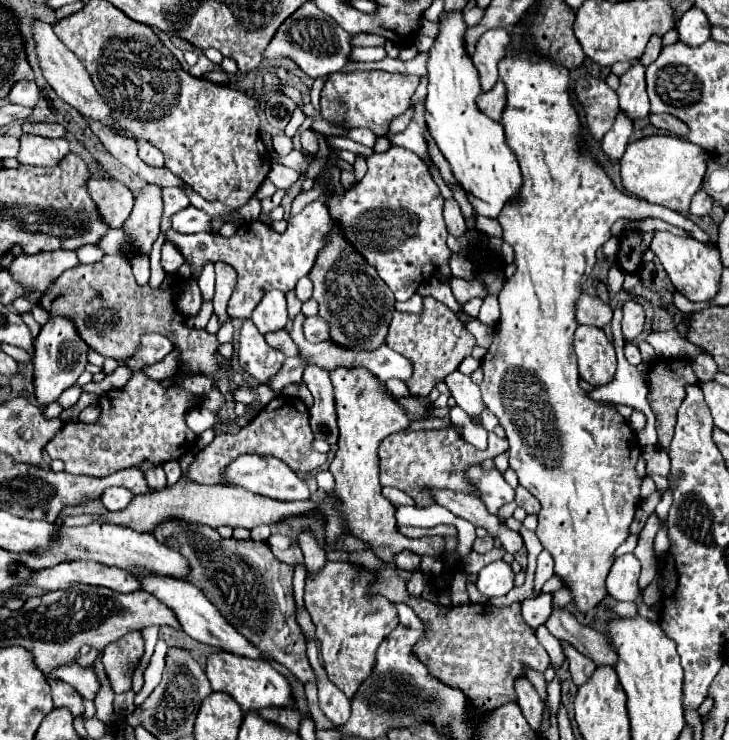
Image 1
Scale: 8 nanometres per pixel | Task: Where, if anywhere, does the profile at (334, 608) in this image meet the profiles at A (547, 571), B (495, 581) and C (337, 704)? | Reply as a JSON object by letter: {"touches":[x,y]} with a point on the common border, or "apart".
{"A":"apart","B":"apart","C":{"touches":[327,675]}}

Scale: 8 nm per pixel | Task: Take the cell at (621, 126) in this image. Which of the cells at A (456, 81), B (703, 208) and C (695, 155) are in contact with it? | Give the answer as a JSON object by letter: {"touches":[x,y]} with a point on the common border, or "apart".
{"A":"apart","B":"apart","C":{"touches":[624,152]}}

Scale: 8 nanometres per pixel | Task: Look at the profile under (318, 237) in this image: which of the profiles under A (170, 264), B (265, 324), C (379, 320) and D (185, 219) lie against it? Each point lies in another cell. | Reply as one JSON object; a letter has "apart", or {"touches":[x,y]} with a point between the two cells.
{"A":{"touches":[177,248]},"B":{"touches":[263,297]},"C":{"touches":[320,250]},"D":{"touches":[189,233]}}

